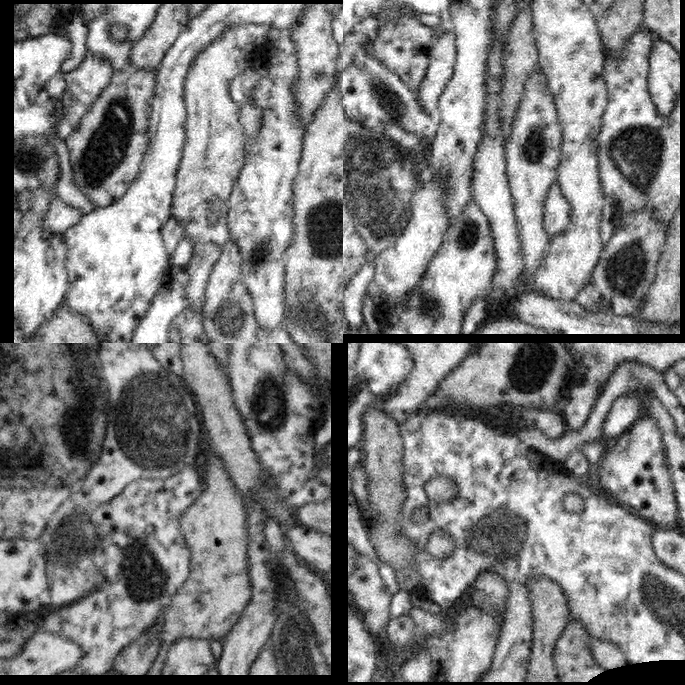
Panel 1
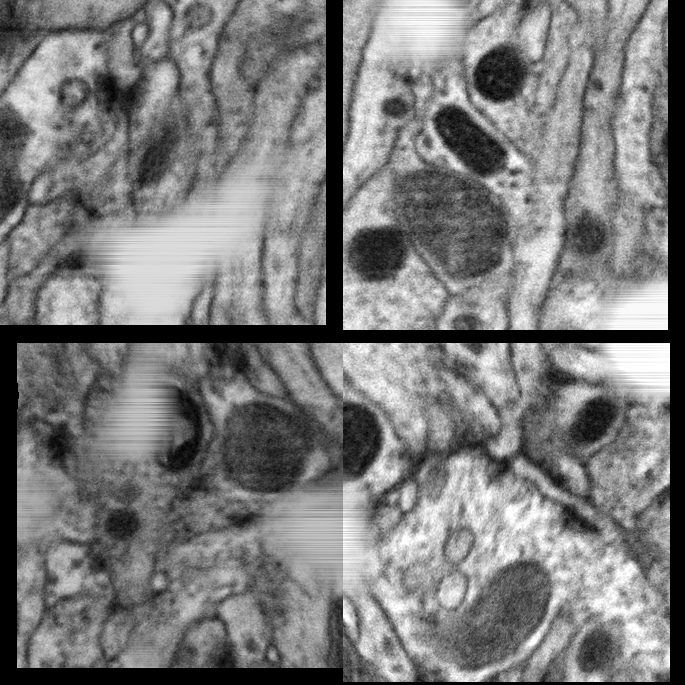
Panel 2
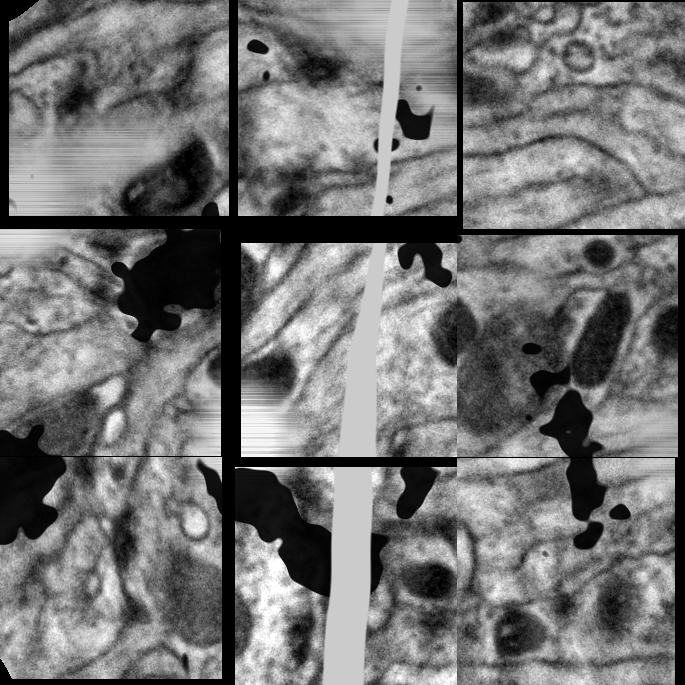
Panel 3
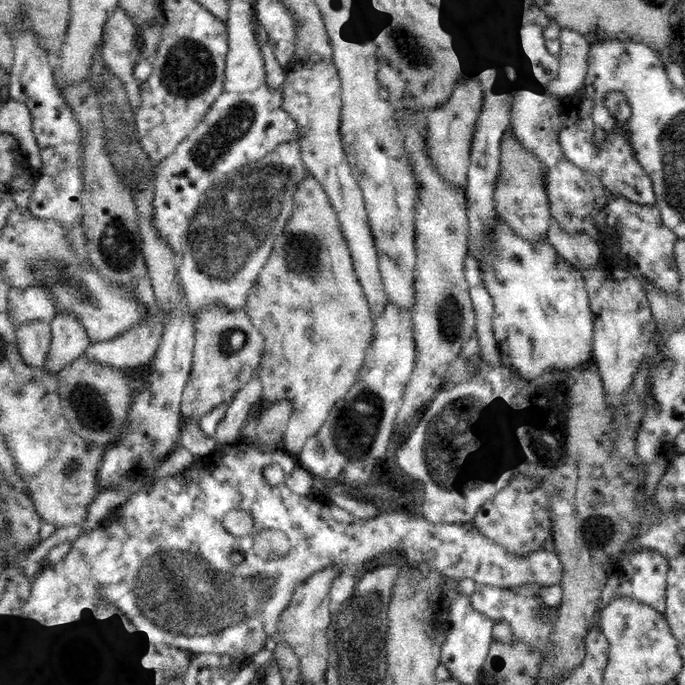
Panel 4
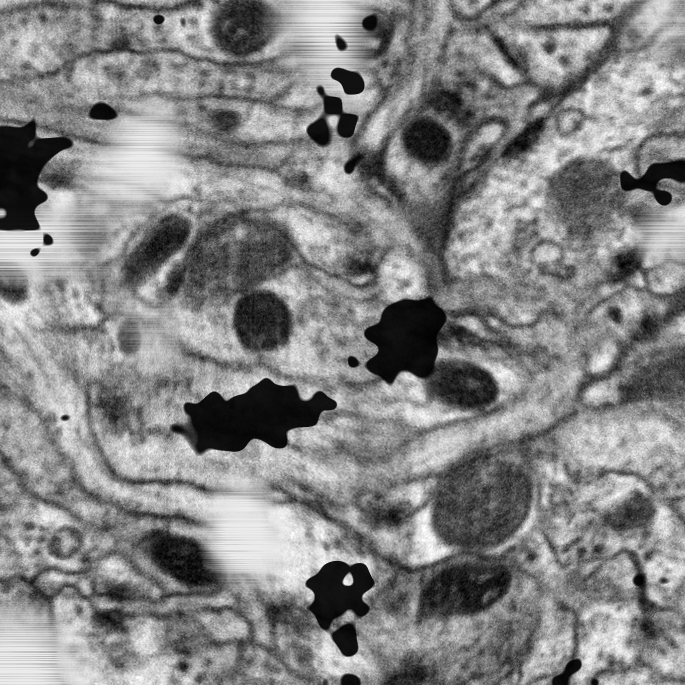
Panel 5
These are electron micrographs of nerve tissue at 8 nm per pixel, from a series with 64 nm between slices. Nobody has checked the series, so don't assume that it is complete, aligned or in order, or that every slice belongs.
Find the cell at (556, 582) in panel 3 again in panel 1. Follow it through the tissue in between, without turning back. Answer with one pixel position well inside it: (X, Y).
(556, 215)

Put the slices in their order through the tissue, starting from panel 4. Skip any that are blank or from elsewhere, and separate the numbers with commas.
4, 2, 3, 5, 1

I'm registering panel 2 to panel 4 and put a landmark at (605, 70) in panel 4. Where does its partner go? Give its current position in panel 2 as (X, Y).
(86, 61)

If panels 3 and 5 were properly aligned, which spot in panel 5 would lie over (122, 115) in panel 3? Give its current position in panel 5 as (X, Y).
(462, 673)

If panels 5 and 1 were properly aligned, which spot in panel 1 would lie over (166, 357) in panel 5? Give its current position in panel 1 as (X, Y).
(301, 118)

